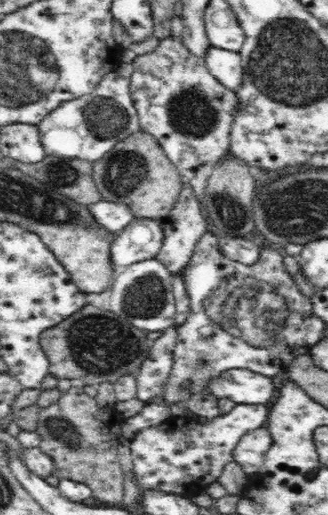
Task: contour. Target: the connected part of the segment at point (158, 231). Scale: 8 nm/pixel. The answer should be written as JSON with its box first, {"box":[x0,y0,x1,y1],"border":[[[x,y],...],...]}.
{"box":[112,218,166,268],"border":[[[137,218],[114,241],[112,259],[119,268],[156,259],[166,235],[159,218]]]}

